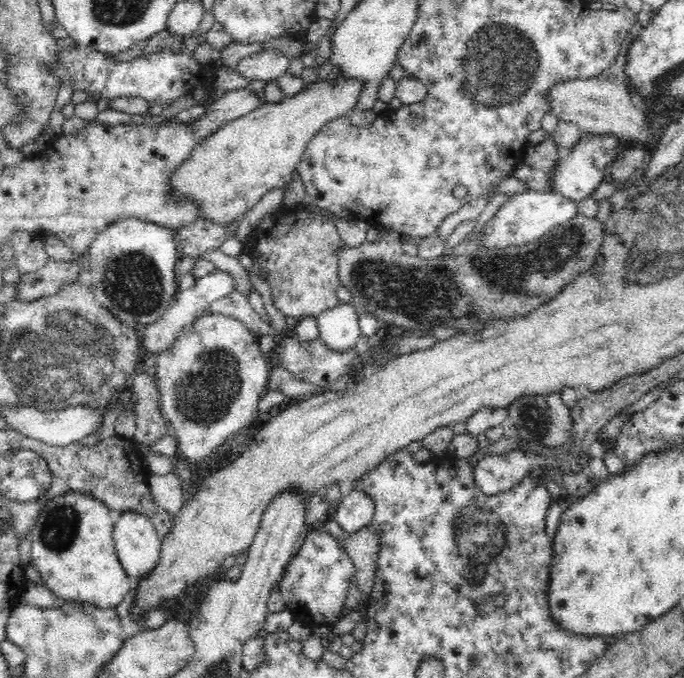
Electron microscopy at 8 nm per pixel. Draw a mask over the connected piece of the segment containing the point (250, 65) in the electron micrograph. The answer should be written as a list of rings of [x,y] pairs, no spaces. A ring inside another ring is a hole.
[[[266,50],[252,53],[240,59],[237,71],[248,80],[275,80],[286,73],[291,58],[278,50]]]

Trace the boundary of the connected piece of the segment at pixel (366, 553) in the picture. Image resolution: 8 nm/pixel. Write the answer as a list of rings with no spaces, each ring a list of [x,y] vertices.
[[[325,519],[318,527],[337,538],[347,555],[353,560],[356,576],[355,584],[362,592],[364,608],[374,586],[377,558],[379,553],[379,534],[373,522],[358,532],[348,533],[334,520]]]

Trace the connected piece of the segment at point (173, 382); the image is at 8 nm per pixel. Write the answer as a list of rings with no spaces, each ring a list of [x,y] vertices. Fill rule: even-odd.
[[[210,314],[202,315],[196,318],[195,324],[191,326],[190,332],[184,334],[178,338],[178,341],[174,343],[174,346],[166,352],[162,352],[157,356],[157,368],[153,371],[153,375],[156,378],[156,386],[159,390],[160,395],[160,410],[164,415],[166,421],[168,421],[170,433],[177,438],[177,454],[182,455],[188,463],[200,462],[205,456],[214,455],[218,446],[223,444],[224,440],[228,440],[233,434],[236,435],[242,430],[250,427],[254,419],[258,418],[260,414],[258,413],[257,406],[259,400],[265,390],[268,388],[267,384],[270,376],[270,369],[272,366],[272,361],[262,357],[260,353],[259,340],[260,338],[255,337],[249,329],[242,322],[236,320],[235,318],[224,316],[223,314]]]

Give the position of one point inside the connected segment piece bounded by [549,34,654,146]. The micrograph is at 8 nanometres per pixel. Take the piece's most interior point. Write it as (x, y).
(602, 104)

